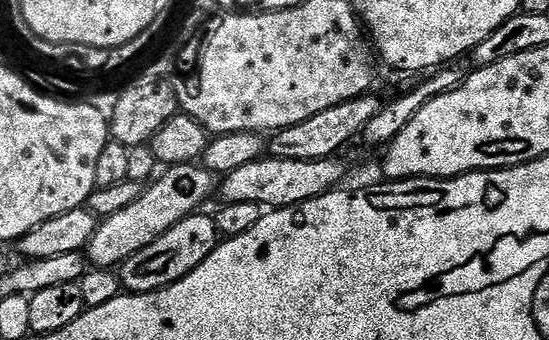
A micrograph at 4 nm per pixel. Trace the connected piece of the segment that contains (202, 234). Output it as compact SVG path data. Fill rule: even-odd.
M197 214L188 216L178 226L166 230L162 238L150 242L138 254L126 258L124 263L119 265L118 275L125 293L134 292L157 292L171 284L177 284L182 277L190 274L217 246L218 233L216 222L211 215Z

